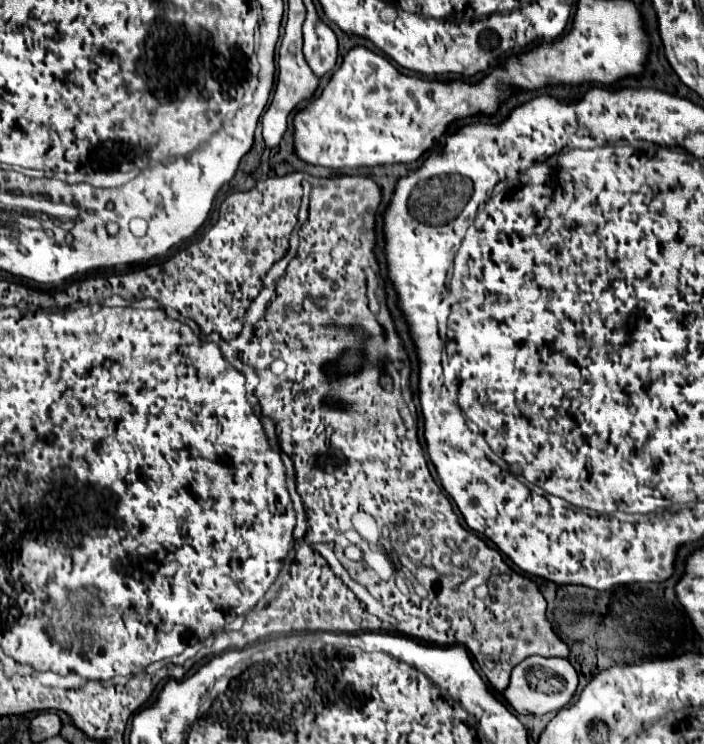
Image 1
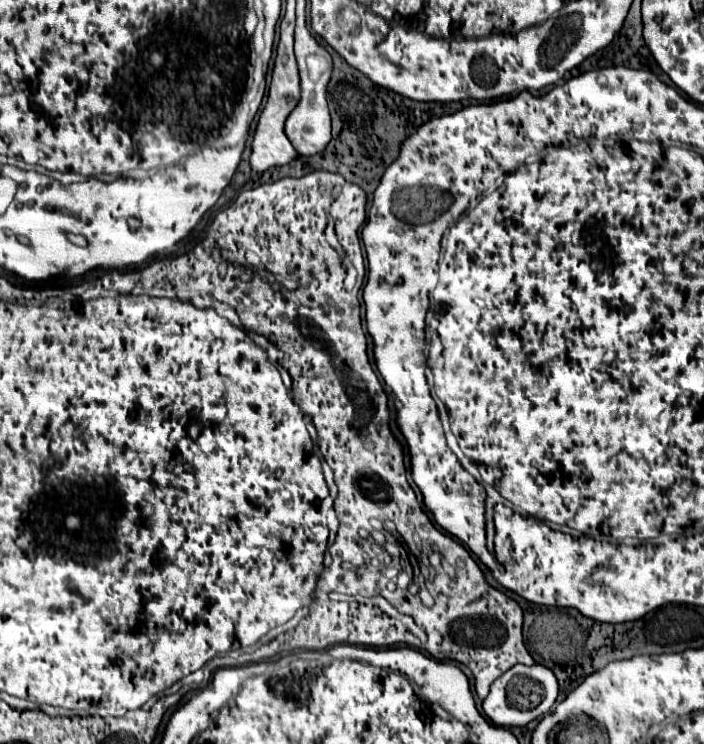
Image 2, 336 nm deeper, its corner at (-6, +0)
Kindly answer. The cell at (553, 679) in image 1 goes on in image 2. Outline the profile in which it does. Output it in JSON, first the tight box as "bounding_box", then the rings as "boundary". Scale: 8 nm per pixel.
{"bounding_box":[483,665,559,727],"boundary":[[[515,665],[493,681],[489,695],[483,699],[483,711],[499,727],[525,727],[527,723],[551,713],[557,695],[559,685],[551,669],[543,665]]]}

